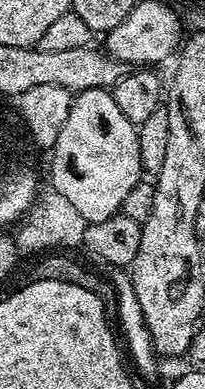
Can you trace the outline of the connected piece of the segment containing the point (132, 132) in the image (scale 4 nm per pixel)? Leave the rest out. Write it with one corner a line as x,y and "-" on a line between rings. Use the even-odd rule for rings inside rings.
110,89
81,90
72,97
69,117
65,119
61,136
57,136
57,144
51,147
49,157
49,183
81,212
89,224
109,220
114,214
120,213
125,204
125,196
133,192
145,174
138,151
138,129
121,113
121,108
117,108
117,100

